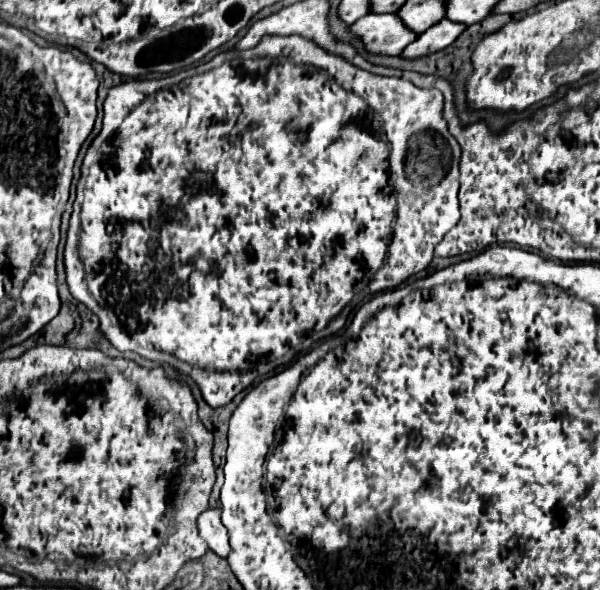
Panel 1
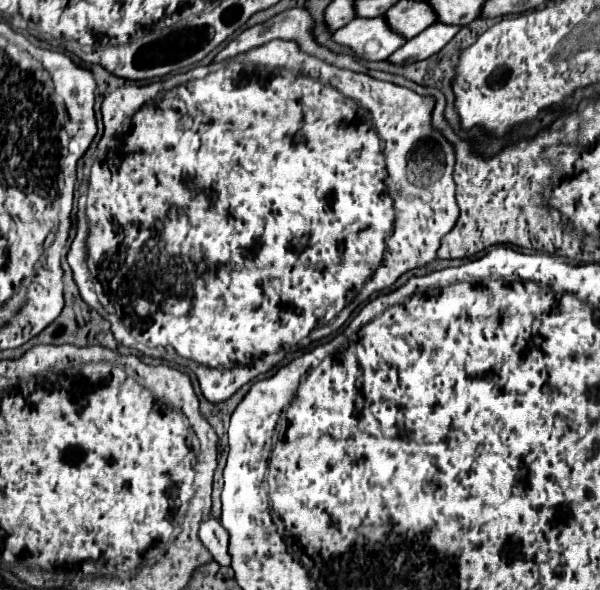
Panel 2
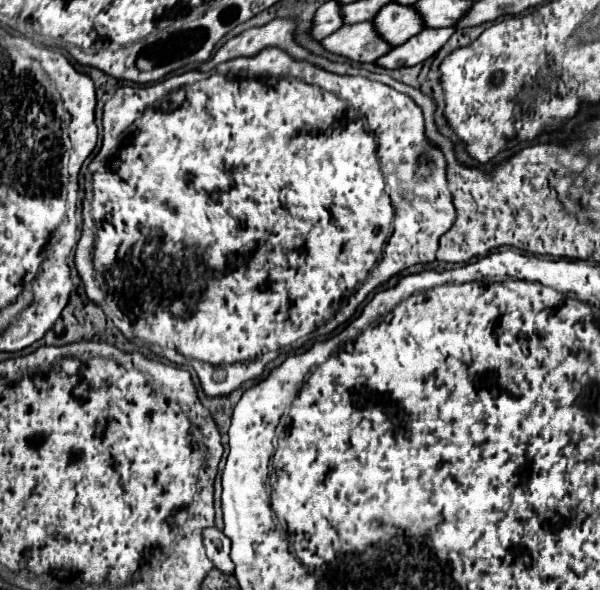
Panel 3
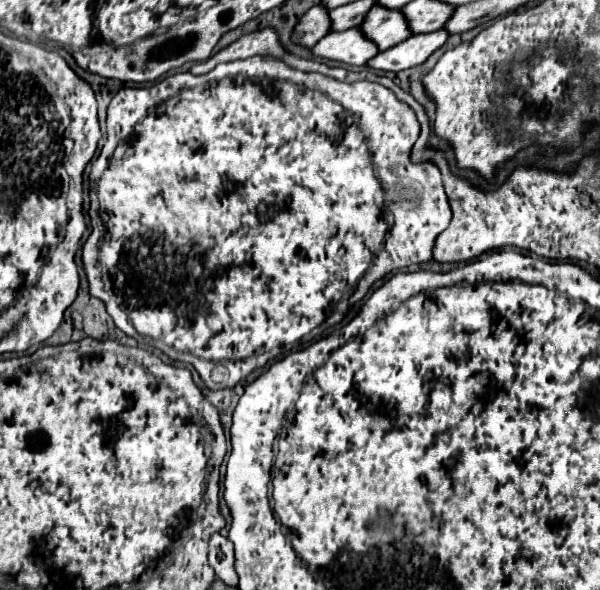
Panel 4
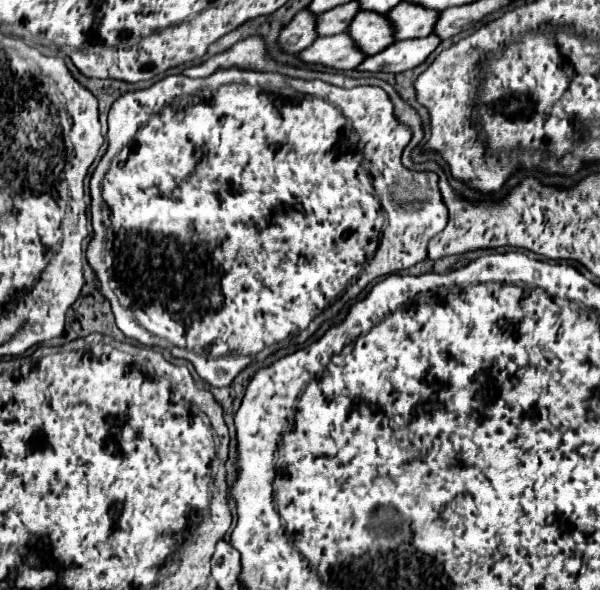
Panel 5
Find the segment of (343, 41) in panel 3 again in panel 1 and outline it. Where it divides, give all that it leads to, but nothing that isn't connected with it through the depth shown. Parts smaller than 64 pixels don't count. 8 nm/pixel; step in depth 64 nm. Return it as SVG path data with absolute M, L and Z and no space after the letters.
M368 14L350 28L374 54L396 56L416 40L416 32L412 32L396 14Z

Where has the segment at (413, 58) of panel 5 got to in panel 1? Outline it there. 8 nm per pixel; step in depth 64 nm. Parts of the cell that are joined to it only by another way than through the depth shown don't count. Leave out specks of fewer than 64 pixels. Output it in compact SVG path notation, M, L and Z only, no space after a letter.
M444 18L444 20L440 20L440 24L434 24L432 28L428 28L428 32L422 32L418 36L418 40L414 40L414 44L408 44L408 48L402 52L402 56L416 58L416 56L444 50L446 46L450 46L456 40L456 36L460 36L460 32L464 32L464 28L466 28L466 24L456 24L448 18Z

